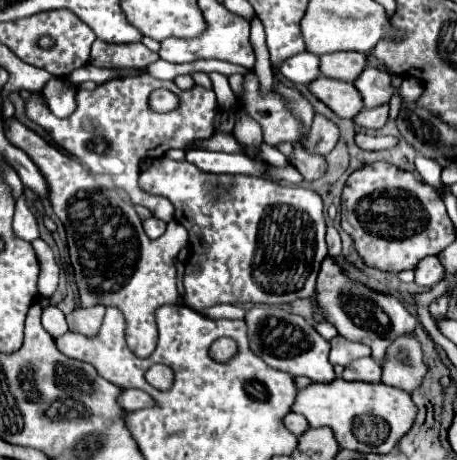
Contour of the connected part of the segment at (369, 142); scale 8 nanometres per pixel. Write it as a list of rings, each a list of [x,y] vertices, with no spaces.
[[[355,134],[355,144],[363,150],[383,150],[393,148],[397,144],[395,136],[367,136],[367,134]]]

